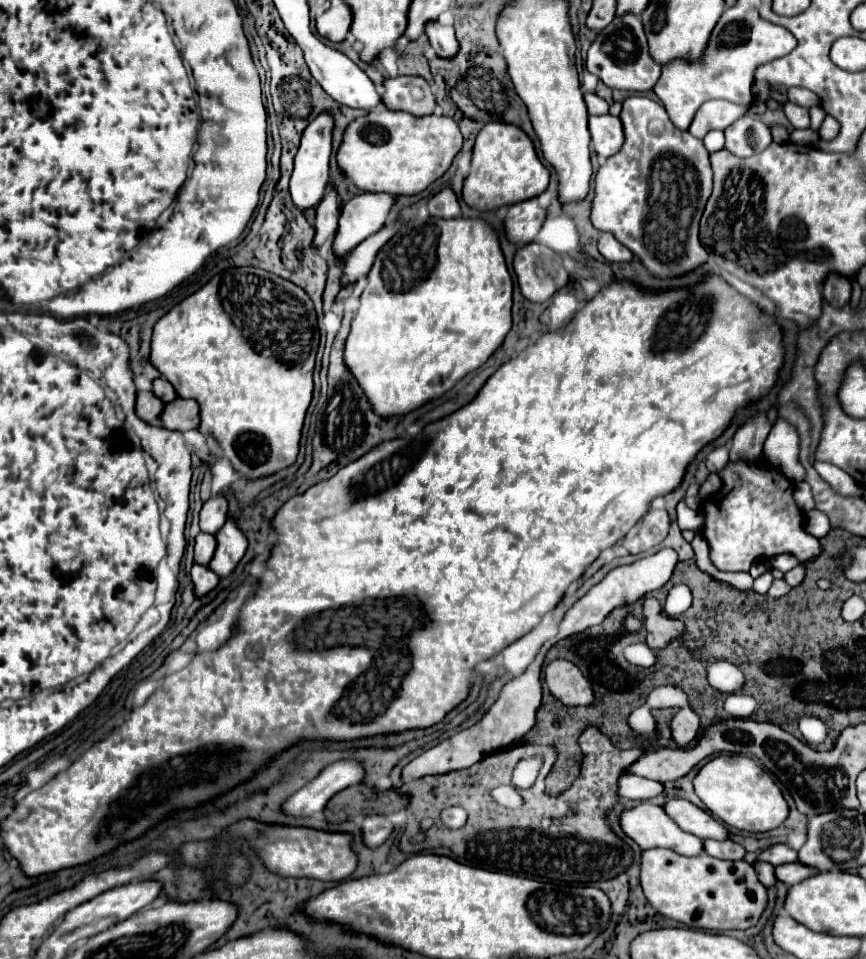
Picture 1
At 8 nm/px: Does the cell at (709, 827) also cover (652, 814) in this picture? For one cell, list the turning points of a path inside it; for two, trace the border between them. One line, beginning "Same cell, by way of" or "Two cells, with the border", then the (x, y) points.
Two cells, with the border (663, 807), (682, 831), (687, 831), (703, 840)

